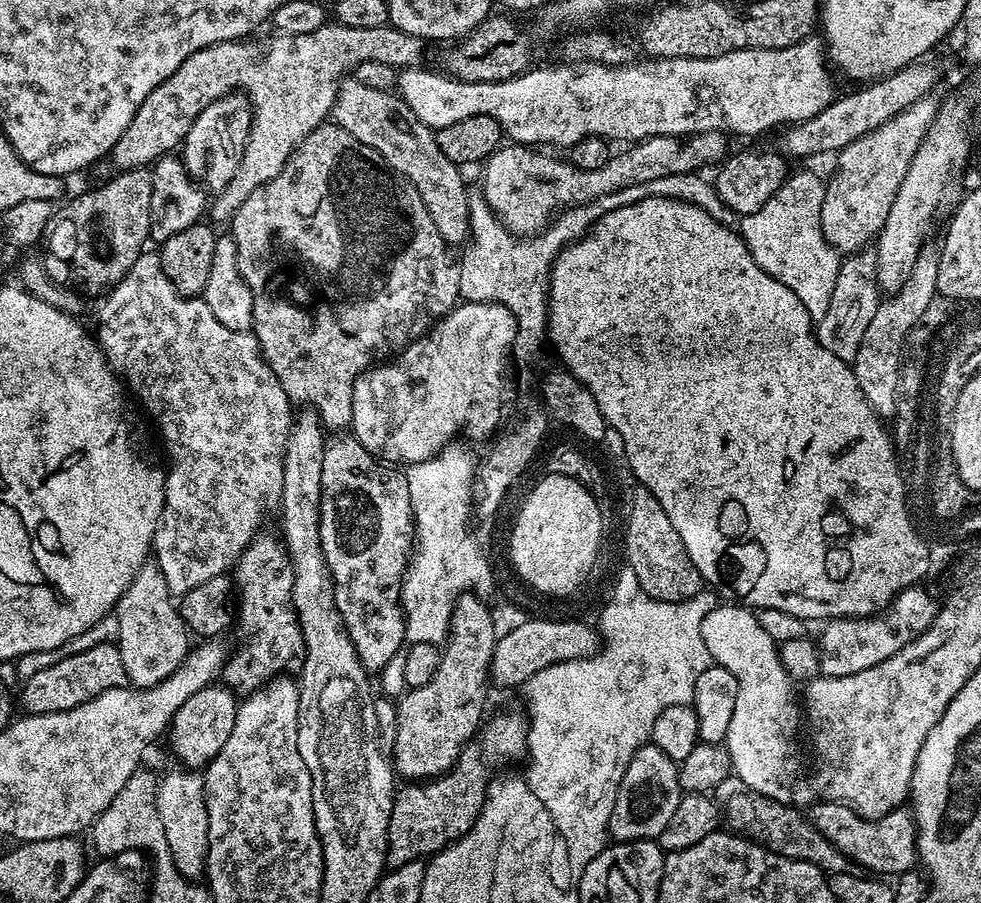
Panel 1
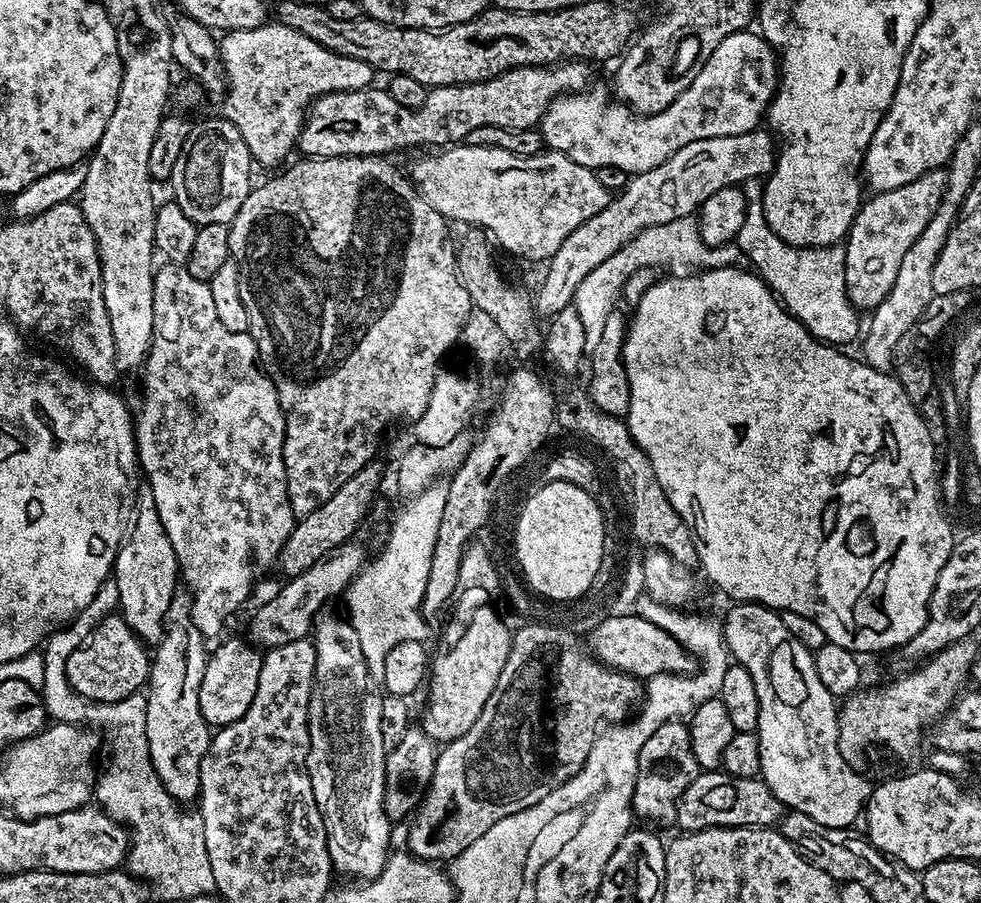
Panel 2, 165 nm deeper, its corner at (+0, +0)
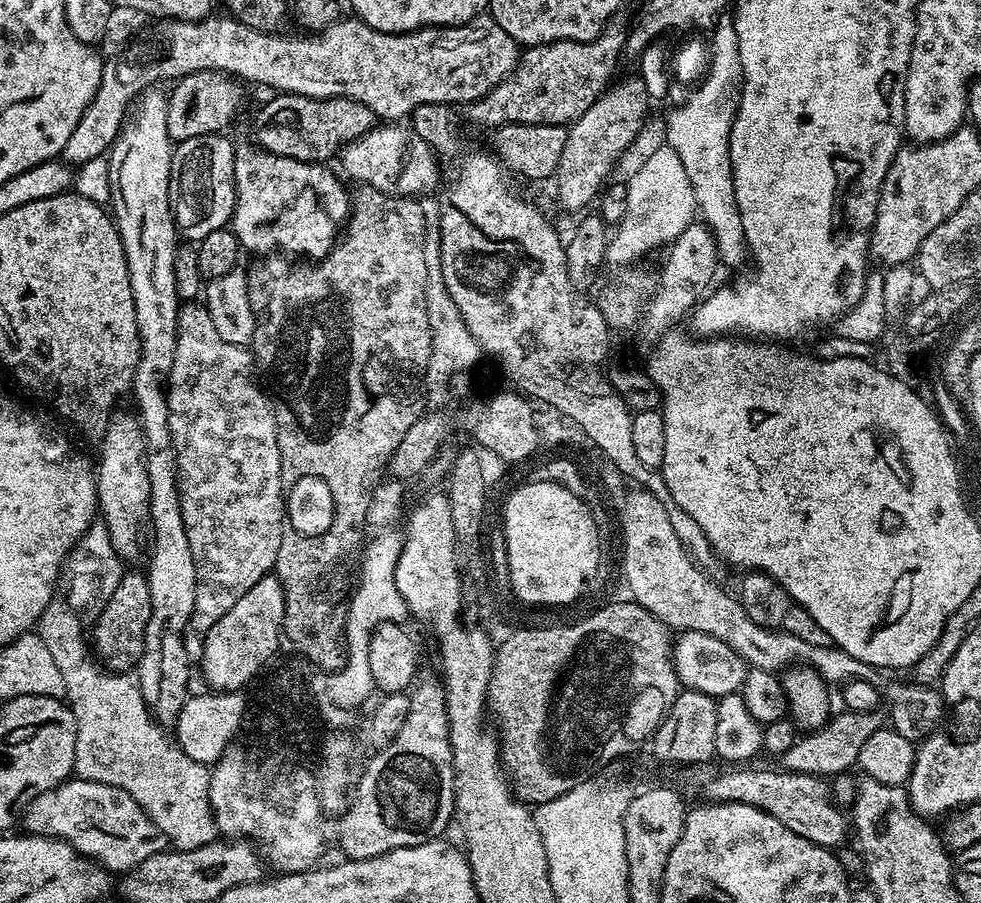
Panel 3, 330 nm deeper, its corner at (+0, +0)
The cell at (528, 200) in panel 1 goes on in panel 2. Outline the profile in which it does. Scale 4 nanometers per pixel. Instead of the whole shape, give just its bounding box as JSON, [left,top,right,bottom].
[410,142,612,261]

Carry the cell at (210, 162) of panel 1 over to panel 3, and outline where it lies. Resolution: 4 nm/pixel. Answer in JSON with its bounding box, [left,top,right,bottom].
[172,134,236,242]

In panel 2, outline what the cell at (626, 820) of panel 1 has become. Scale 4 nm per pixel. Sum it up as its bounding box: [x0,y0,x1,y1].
[632,720,701,825]

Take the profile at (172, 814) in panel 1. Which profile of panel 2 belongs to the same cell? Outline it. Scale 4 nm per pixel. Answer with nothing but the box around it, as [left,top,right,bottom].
[146,590,213,802]

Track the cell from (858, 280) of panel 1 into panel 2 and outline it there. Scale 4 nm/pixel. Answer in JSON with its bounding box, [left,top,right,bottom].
[844,168,947,312]

